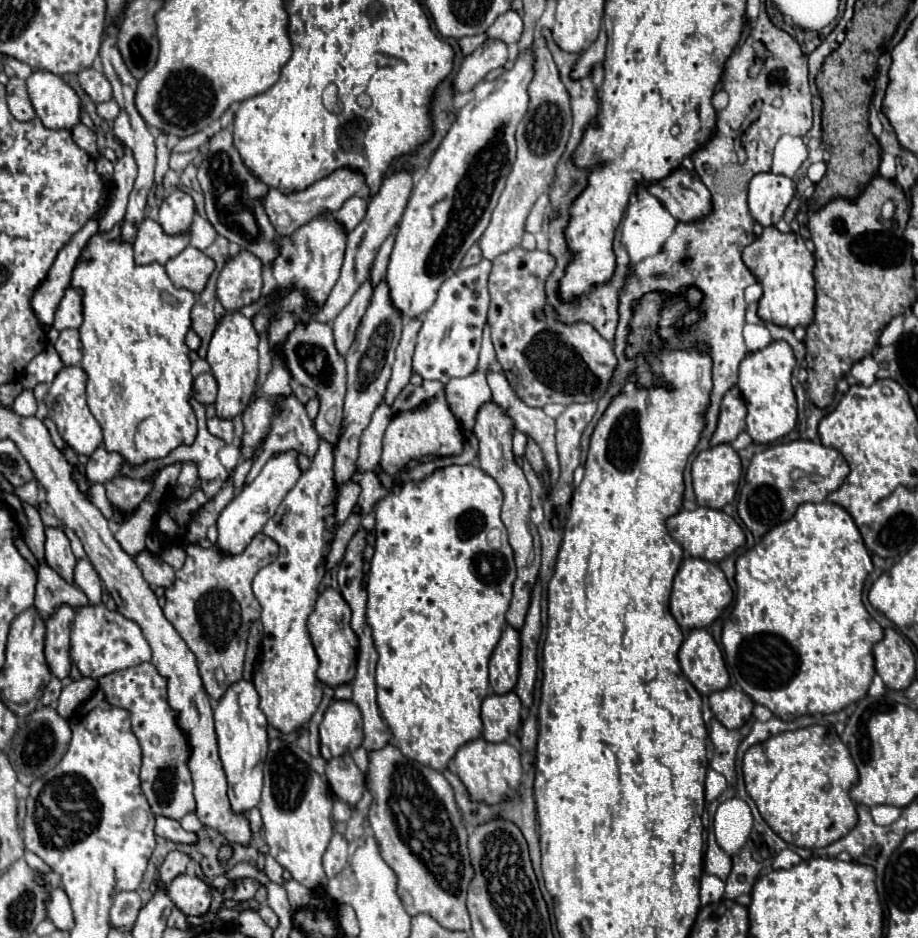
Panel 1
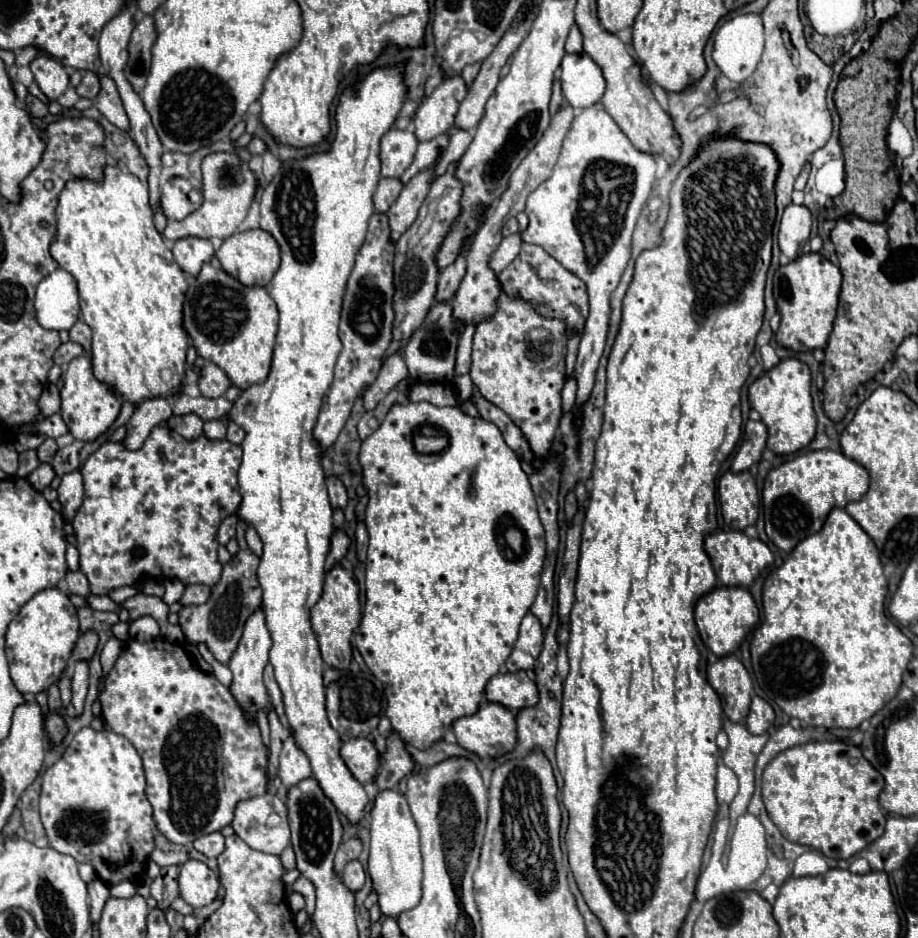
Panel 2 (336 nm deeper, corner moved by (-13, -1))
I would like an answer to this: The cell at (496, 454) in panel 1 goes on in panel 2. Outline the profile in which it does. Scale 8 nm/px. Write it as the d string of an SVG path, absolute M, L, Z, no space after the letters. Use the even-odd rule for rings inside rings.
M501 294L499 310L495 316L475 328L473 338L473 364L469 371L473 384L479 388L481 396L507 412L513 424L523 432L525 440L535 458L545 458L557 436L557 426L561 418L561 390L565 384L565 324L557 318L543 318L535 314L533 306L521 298L509 298Z

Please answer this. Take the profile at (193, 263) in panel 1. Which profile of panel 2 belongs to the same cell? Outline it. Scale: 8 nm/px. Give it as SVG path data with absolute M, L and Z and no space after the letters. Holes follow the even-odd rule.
M181 238L173 244L173 256L177 264L191 276L199 276L201 266L205 262L211 262L215 256L215 250L209 240L203 238Z

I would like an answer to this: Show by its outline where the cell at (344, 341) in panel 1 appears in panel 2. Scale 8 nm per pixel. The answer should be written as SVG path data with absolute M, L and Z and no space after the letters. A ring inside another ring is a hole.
M433 170L417 174L399 194L395 204L389 208L389 228L391 228L391 242L397 242L399 236L415 222L417 212L429 192L429 184L433 178Z

